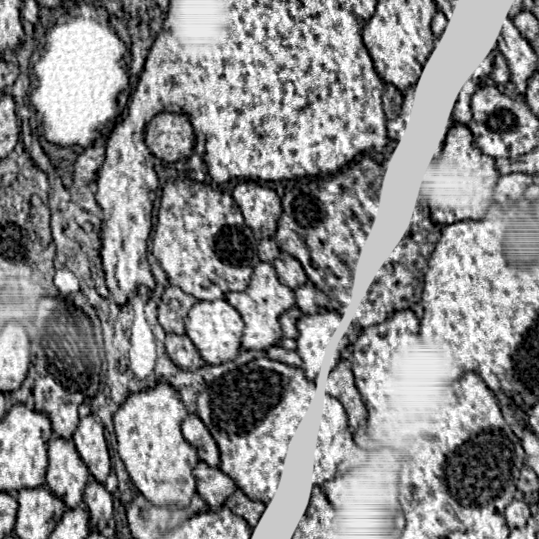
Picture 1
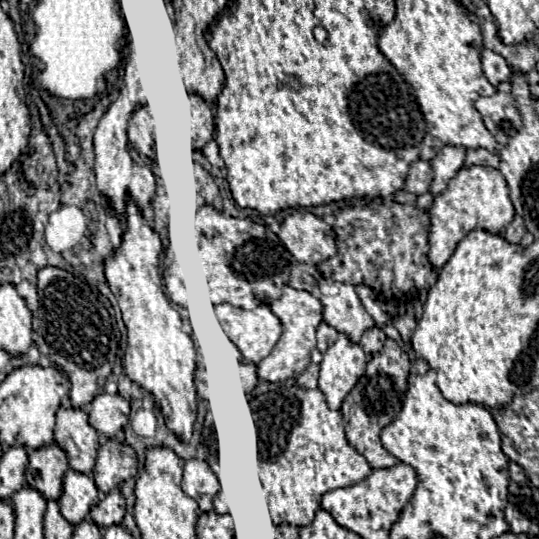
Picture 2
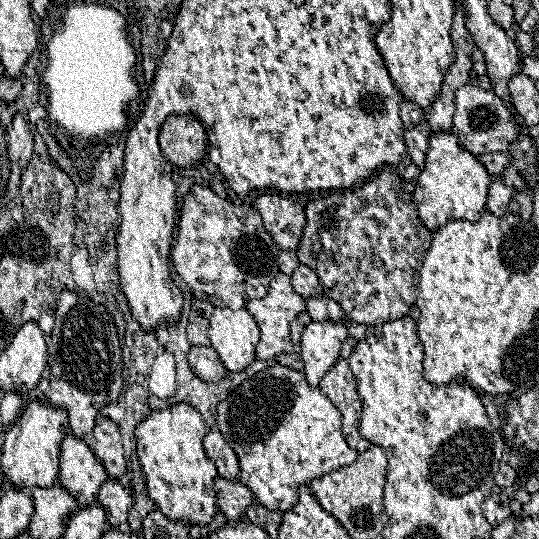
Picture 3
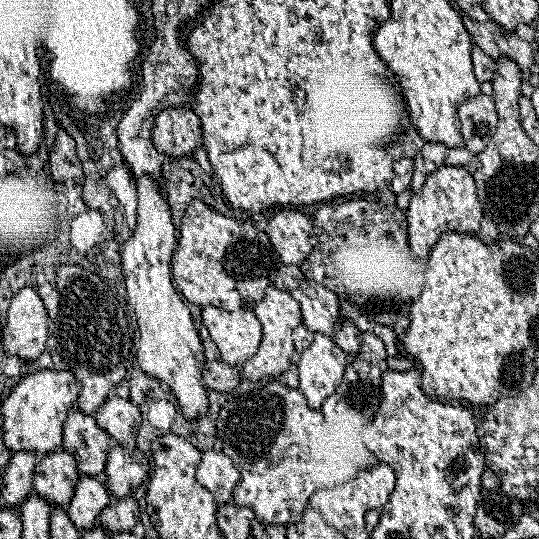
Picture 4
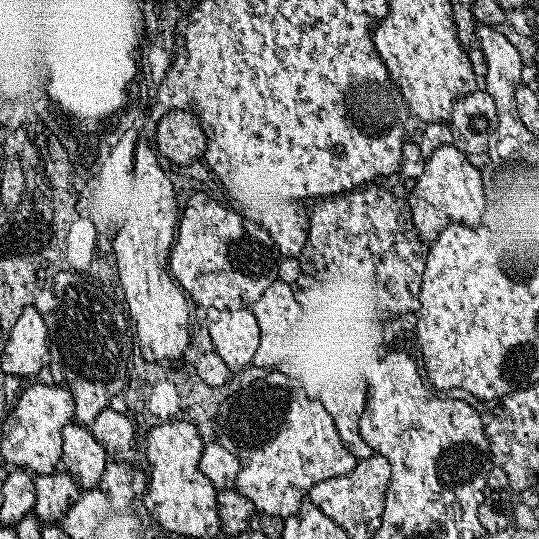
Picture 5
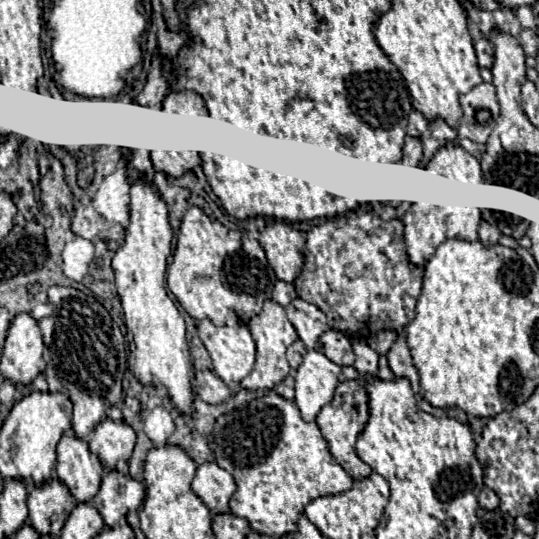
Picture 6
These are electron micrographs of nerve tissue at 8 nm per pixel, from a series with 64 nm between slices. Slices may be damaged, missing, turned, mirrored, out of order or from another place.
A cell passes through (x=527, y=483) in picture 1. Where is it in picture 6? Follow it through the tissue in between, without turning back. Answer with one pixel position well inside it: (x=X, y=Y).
(x=489, y=500)

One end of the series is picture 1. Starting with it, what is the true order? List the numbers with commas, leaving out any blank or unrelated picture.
1, 3, 5, 6, 4, 2

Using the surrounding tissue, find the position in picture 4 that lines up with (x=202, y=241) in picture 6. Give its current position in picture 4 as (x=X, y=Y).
(x=205, y=230)

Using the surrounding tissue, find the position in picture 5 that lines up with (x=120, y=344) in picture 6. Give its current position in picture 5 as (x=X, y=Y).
(x=124, y=330)

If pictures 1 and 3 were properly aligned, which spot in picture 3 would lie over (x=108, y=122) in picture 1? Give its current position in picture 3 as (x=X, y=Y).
(x=122, y=127)

